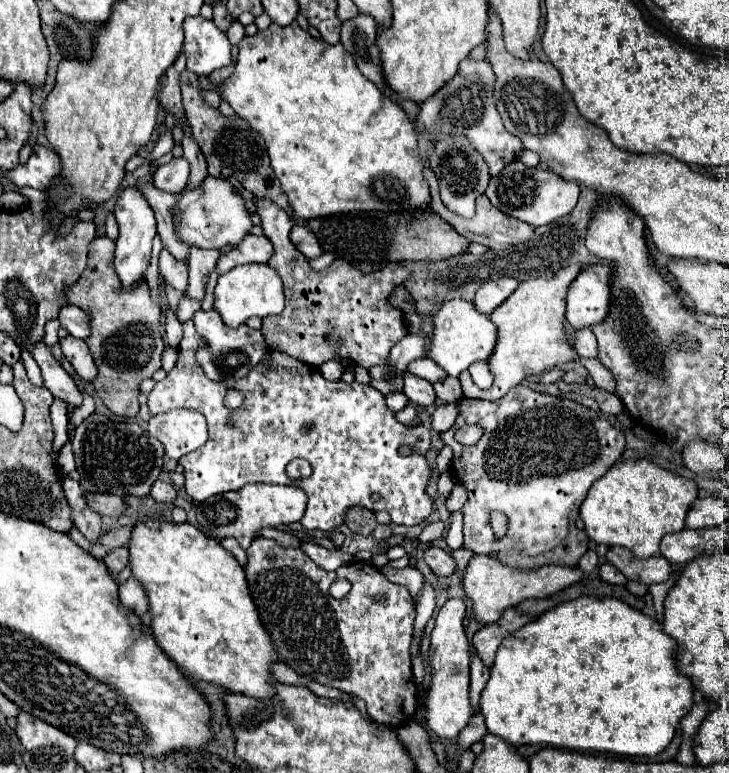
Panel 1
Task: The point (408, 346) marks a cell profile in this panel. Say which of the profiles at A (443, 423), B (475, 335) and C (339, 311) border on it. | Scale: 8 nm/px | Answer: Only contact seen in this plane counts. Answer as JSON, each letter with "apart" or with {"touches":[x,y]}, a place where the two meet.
{"A":"apart","B":{"touches":[430,334]},"C":{"touches":[393,346]}}

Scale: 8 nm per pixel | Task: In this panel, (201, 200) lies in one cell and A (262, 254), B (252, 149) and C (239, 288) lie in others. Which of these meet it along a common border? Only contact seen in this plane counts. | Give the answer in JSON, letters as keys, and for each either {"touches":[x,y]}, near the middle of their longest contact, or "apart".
{"A":{"touches":[237,244]},"B":{"touches":[216,177]},"C":"apart"}

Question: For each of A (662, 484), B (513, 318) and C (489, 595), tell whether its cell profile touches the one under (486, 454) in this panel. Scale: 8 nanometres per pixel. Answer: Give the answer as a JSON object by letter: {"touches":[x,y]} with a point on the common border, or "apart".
{"A":{"touches":[593,483]},"B":{"touches":[494,399]},"C":{"touches":[520,567]}}

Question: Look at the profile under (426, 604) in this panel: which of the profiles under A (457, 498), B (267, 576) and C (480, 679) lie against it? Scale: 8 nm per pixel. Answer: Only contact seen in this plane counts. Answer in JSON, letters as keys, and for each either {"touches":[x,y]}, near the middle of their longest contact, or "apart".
{"A":"apart","B":{"touches":[414,628]},"C":"apart"}

